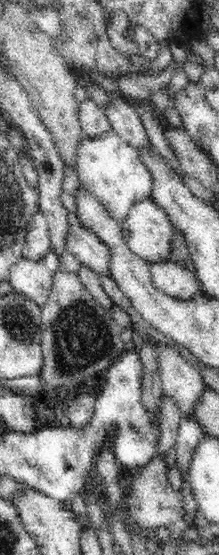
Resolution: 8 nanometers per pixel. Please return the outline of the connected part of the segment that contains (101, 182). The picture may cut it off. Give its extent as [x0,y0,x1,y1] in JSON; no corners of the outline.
[78,130,154,222]

